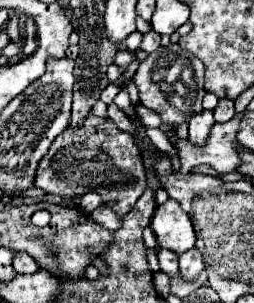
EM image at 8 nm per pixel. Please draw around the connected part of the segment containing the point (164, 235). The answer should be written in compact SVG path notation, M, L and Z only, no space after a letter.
M168 199L155 209L151 229L157 237L159 247L171 249L177 255L183 255L185 251L195 247L196 233L193 223L174 199Z

